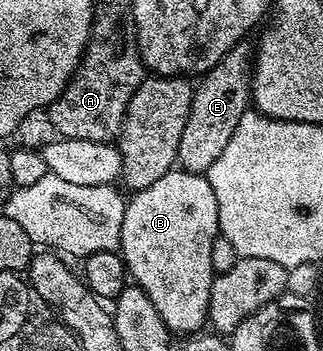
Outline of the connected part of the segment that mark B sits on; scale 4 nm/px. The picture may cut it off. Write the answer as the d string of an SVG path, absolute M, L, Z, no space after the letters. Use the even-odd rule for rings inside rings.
M172 170L126 201L119 252L127 264L128 277L149 294L153 306L157 306L157 314L161 314L161 322L165 322L172 334L198 333L204 327L202 324L208 323L211 281L217 275L213 270L213 242L218 235L217 194L213 194L213 186L209 186L206 175Z

